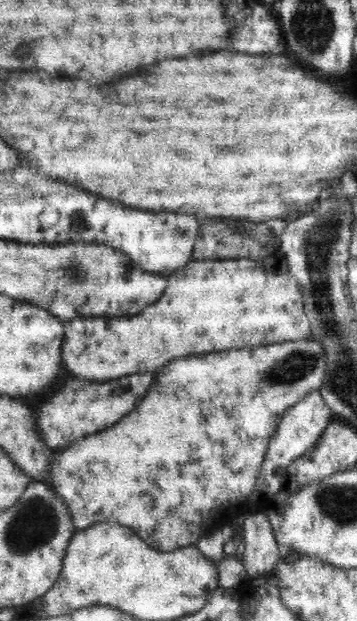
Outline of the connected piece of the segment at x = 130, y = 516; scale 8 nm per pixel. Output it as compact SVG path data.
M315 339L295 341L295 343L279 343L279 345L269 345L269 347L243 347L243 349L231 349L225 353L221 351L221 353L211 353L211 355L177 359L155 375L157 381L153 383L153 387L149 389L145 399L137 407L134 407L131 413L125 415L119 423L114 423L113 427L109 427L101 433L87 435L84 439L59 449L51 462L50 475L46 483L53 489L53 492L59 494L60 499L63 499L77 530L87 529L97 522L113 520L122 526L130 527L149 546L162 552L196 544L215 530L236 522L238 514L246 508L247 497L252 494L256 486L269 441L277 431L277 425L281 423L283 414L295 403L299 403L305 395L309 395L311 391L320 391L321 385L325 381L325 375L327 375L327 356L325 356L325 350L321 343Z

